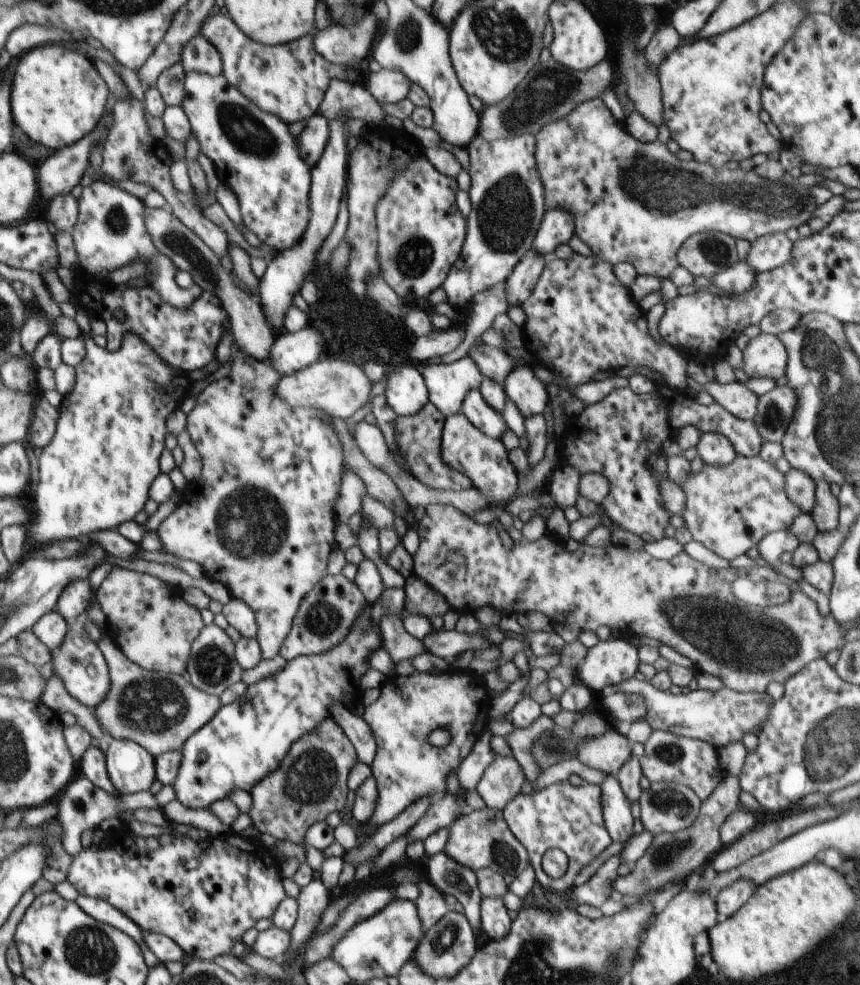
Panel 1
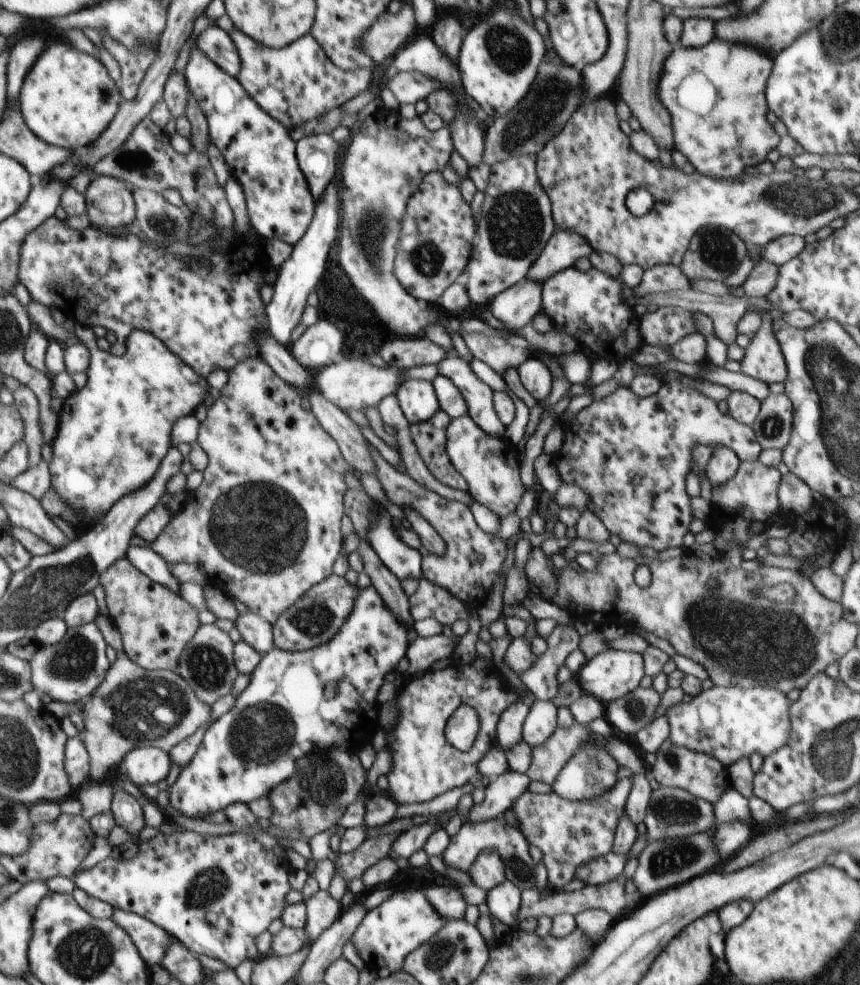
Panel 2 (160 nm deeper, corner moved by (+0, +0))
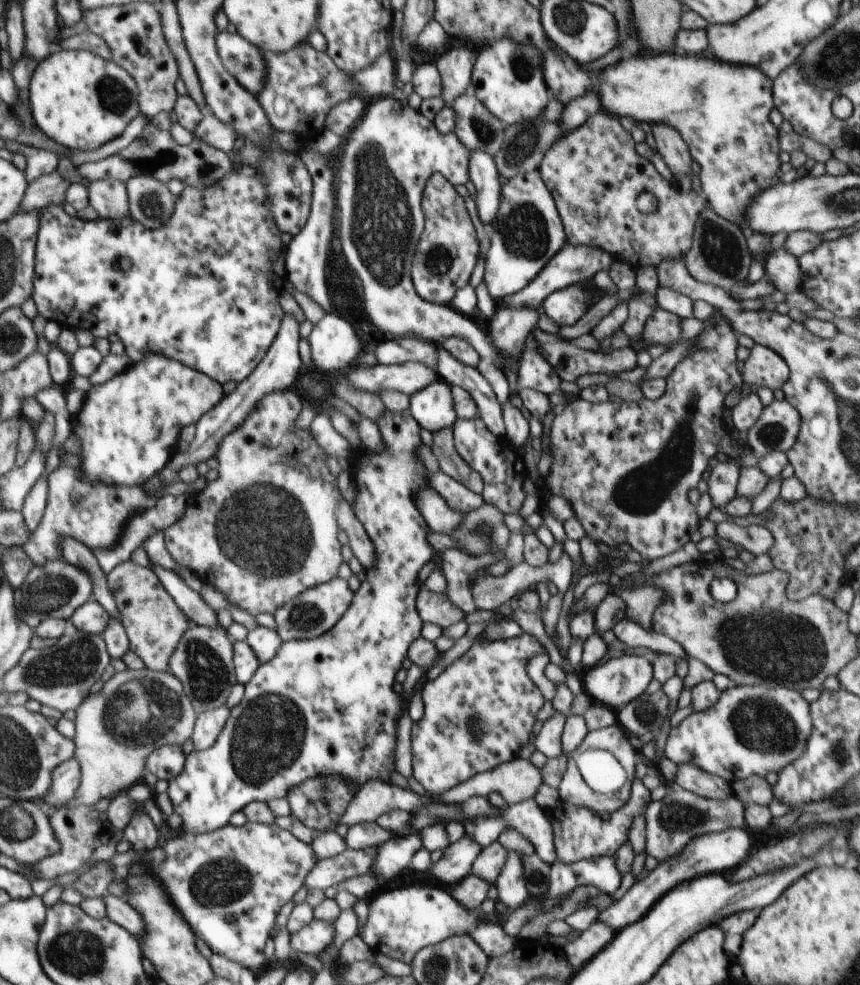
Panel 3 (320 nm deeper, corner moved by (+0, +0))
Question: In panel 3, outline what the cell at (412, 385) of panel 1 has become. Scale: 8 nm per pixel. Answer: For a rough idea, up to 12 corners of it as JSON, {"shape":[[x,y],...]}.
{"shape":[[442,380],[411,395],[409,409],[432,433],[458,419]]}

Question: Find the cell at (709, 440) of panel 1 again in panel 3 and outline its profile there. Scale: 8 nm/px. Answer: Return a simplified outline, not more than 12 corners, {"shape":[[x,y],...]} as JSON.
{"shape":[[718,463],[710,472],[707,492],[723,509],[738,498],[741,466]]}

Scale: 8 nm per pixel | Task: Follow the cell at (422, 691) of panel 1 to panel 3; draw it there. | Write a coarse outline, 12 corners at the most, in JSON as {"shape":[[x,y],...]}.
{"shape":[[524,631],[421,688],[413,776],[446,792],[516,759],[546,700]]}

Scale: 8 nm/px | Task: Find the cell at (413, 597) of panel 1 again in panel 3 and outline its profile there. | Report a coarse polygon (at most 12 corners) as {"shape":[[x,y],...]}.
{"shape":[[422,584],[419,618],[443,629],[465,614],[447,597]]}

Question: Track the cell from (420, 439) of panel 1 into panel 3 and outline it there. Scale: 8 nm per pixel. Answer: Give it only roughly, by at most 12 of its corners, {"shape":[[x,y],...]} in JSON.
{"shape":[[452,428],[434,434],[440,472],[482,494],[480,473],[458,454]]}

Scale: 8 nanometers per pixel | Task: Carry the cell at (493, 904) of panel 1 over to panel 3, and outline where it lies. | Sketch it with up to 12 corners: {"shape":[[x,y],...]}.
{"shape":[[509,850],[494,882],[498,902],[517,909],[530,899],[521,856]]}

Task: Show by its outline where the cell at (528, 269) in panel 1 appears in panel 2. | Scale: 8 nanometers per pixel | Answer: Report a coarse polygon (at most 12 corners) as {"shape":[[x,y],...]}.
{"shape":[[526,278],[487,308],[507,330],[541,312],[541,286]]}

